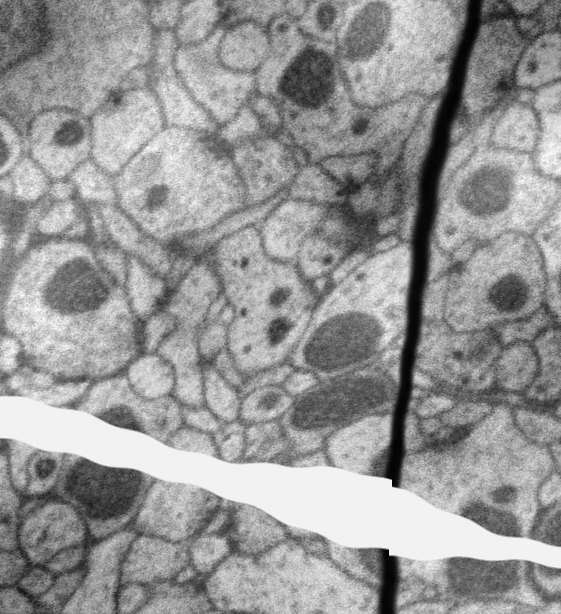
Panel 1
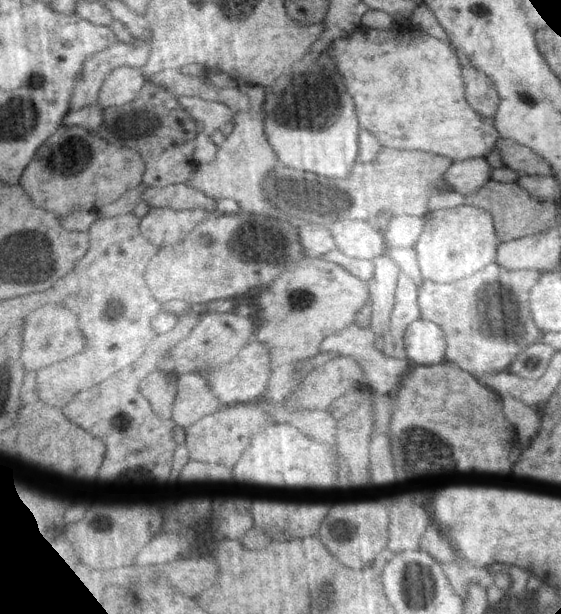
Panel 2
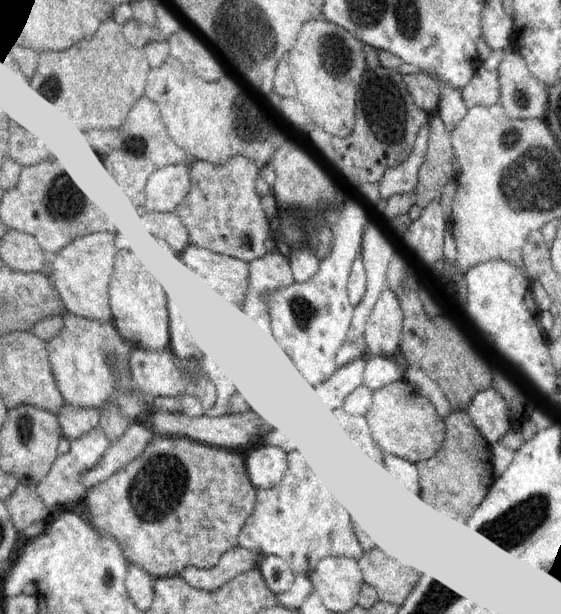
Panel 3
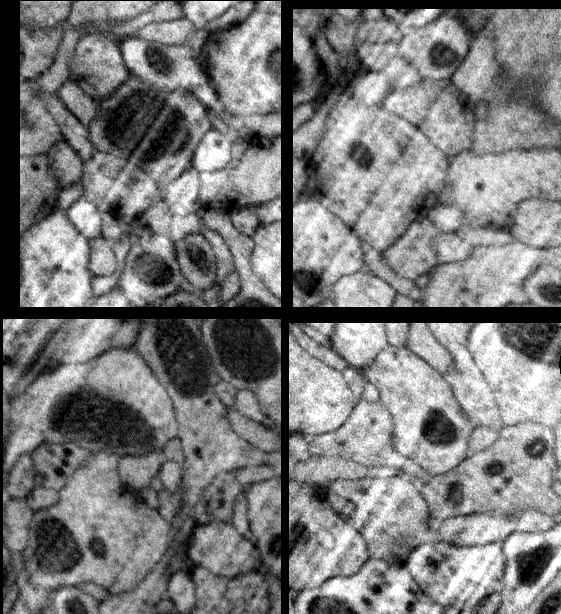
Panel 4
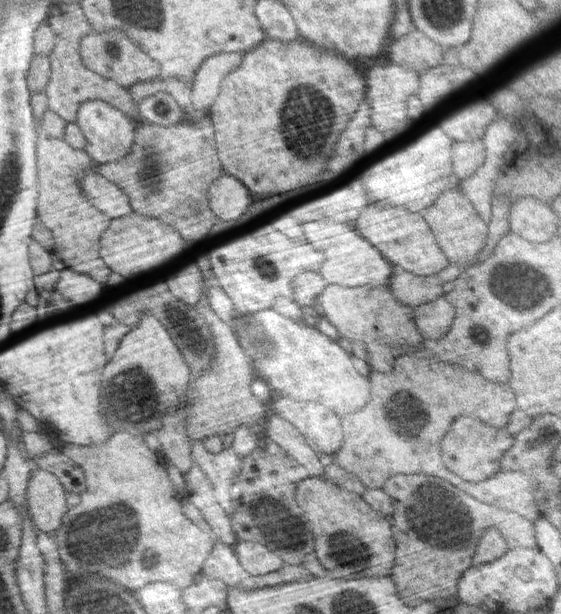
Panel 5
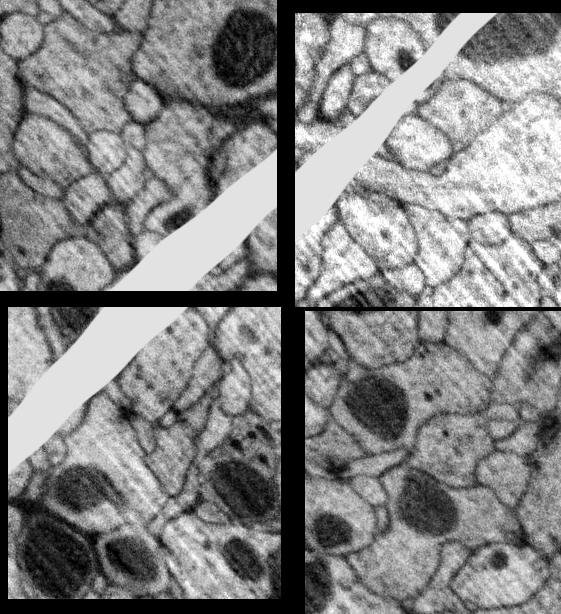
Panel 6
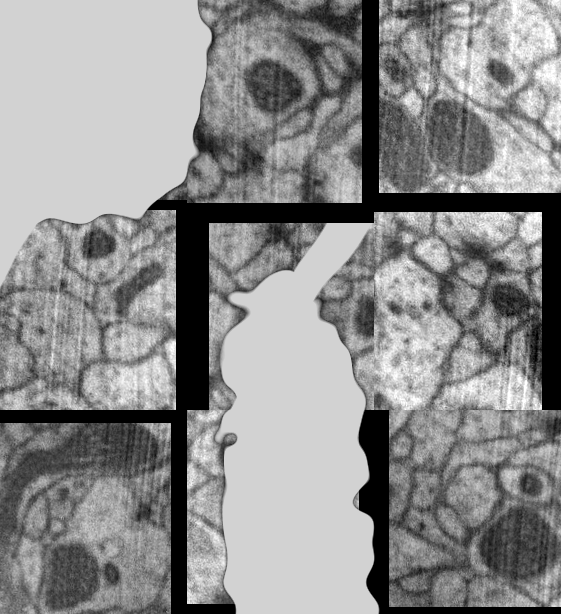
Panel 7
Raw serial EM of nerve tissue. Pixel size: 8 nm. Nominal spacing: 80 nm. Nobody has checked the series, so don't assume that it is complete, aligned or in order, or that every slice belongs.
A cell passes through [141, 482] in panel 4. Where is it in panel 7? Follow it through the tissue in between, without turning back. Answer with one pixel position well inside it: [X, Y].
[146, 486]

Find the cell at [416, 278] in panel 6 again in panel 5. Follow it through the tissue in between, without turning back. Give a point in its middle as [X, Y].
[412, 291]

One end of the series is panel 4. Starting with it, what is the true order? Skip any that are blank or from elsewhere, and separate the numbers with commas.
4, 7, 1, 2, 5, 3, 6

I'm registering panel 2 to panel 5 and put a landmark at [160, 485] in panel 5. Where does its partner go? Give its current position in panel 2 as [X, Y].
[235, 66]

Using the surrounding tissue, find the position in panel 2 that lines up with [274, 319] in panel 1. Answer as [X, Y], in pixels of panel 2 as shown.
[296, 306]

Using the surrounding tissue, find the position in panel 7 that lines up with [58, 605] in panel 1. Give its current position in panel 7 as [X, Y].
[404, 520]

